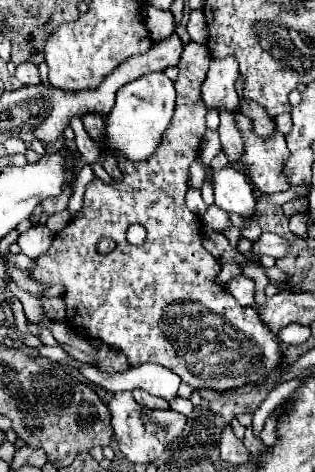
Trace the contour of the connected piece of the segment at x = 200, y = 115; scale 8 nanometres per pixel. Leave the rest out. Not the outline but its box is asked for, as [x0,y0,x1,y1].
[31,42,285,392]

